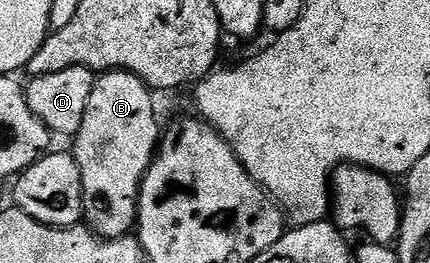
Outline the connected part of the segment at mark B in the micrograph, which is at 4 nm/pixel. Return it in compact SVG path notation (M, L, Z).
M128 71L103 72L90 93L82 129L74 136L76 144L70 147L82 177L83 222L102 239L122 239L135 228L140 183L162 138L152 95L137 75Z

